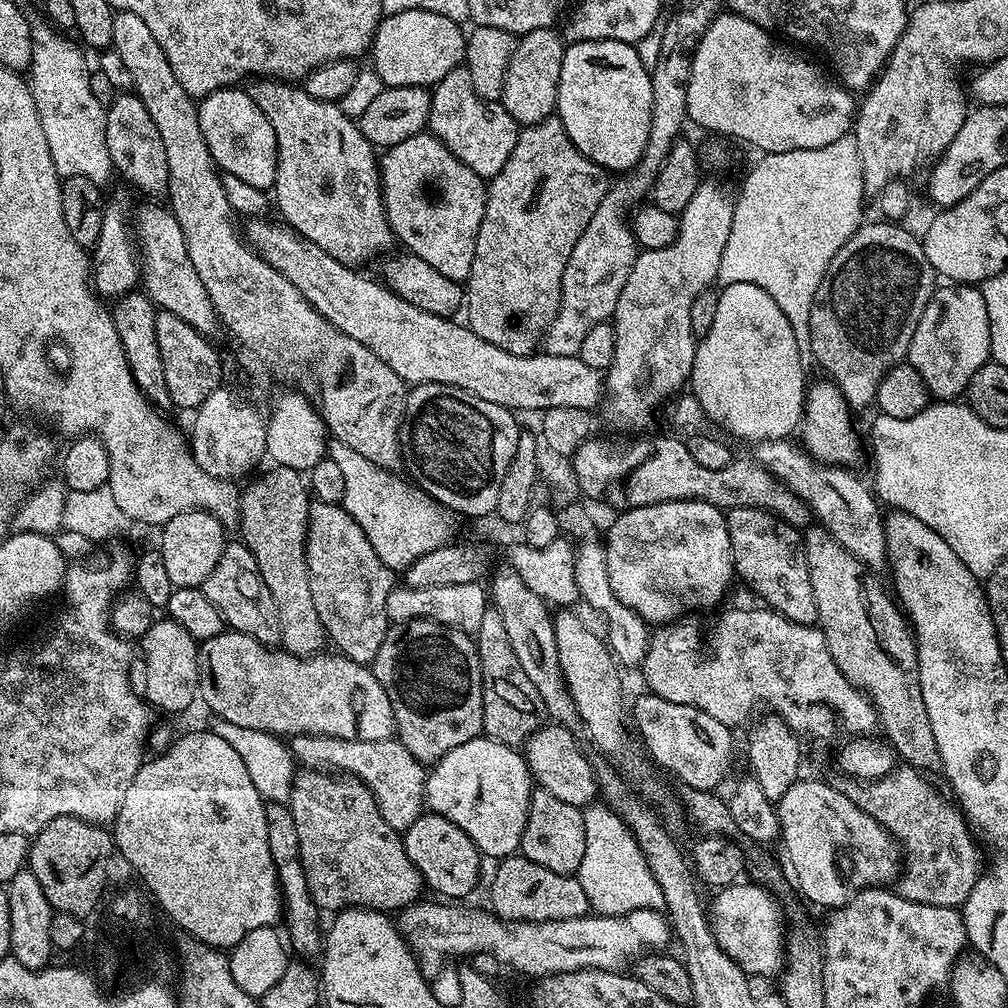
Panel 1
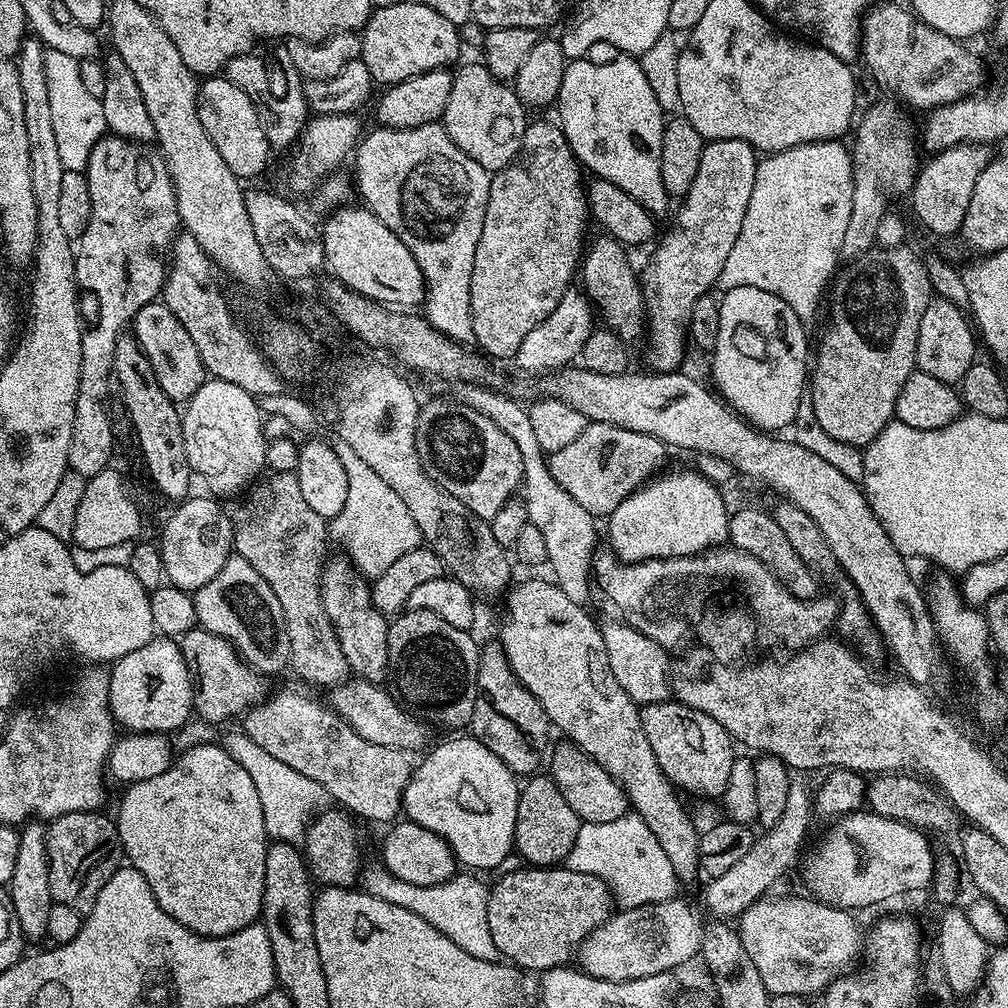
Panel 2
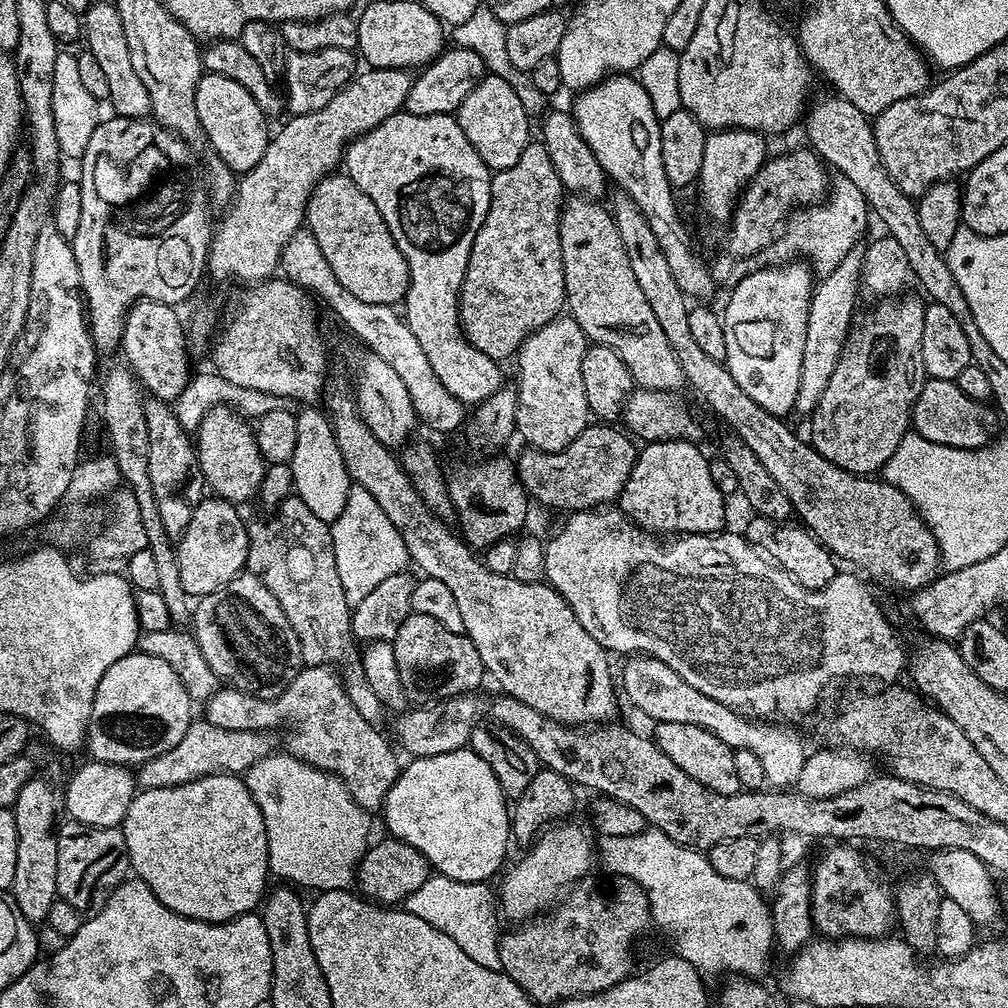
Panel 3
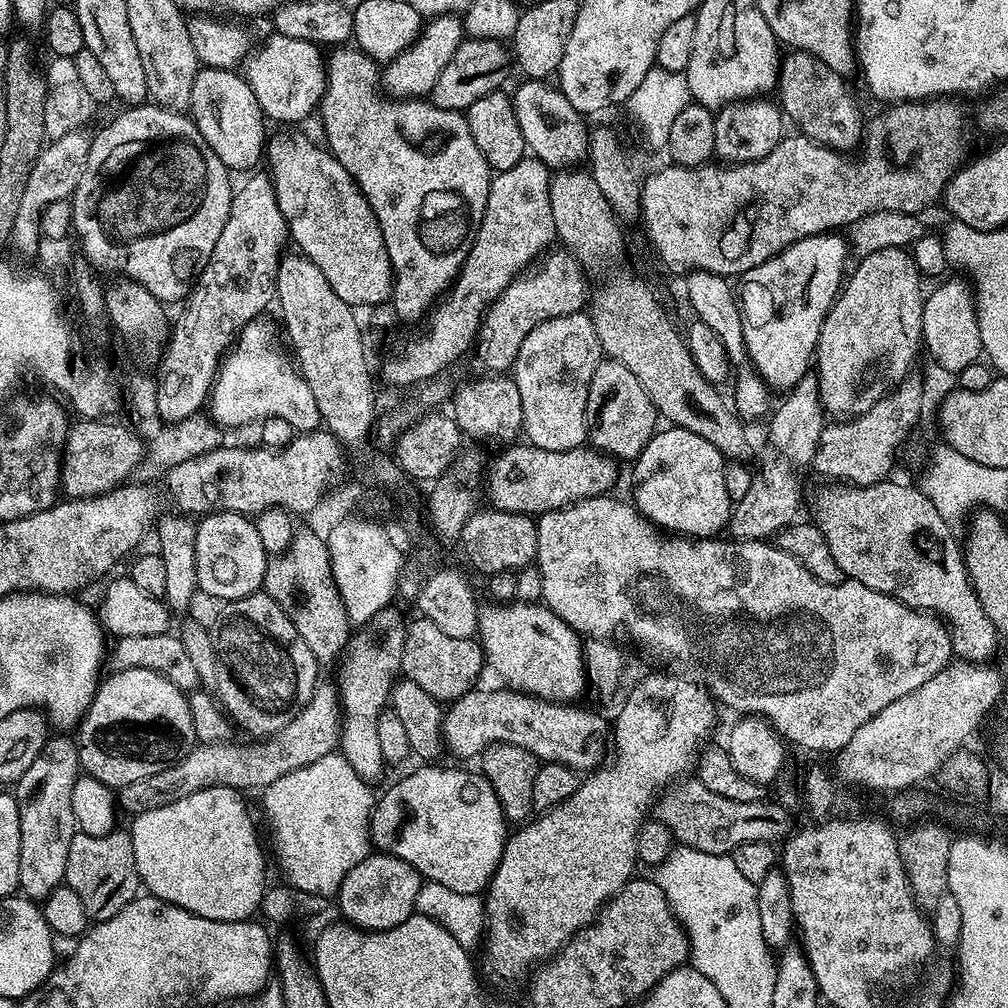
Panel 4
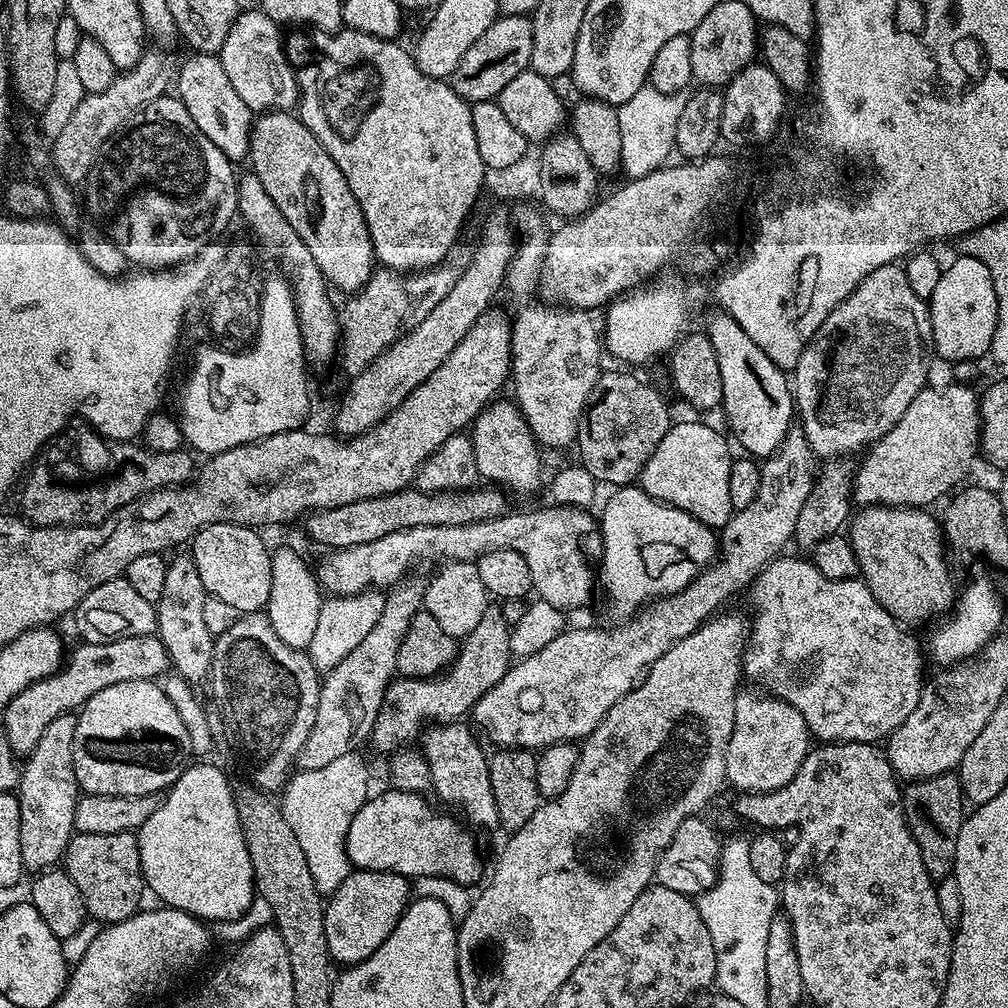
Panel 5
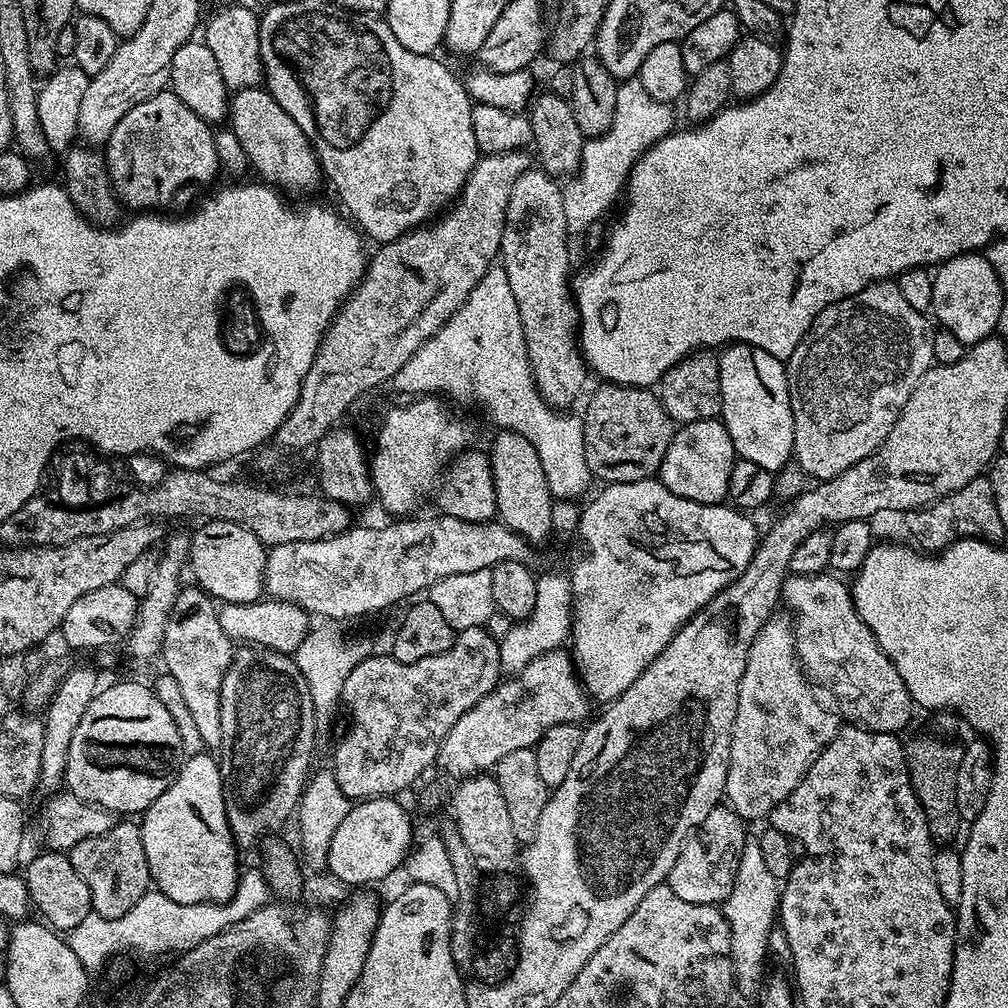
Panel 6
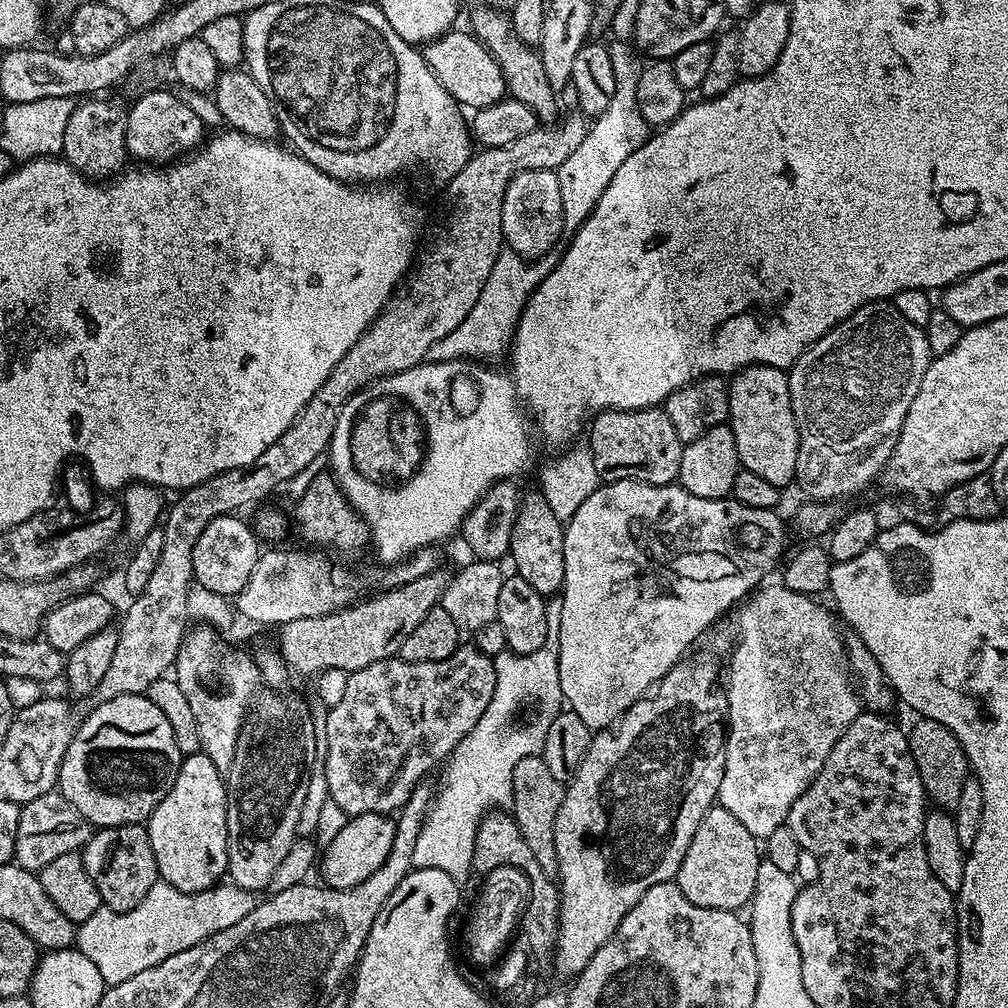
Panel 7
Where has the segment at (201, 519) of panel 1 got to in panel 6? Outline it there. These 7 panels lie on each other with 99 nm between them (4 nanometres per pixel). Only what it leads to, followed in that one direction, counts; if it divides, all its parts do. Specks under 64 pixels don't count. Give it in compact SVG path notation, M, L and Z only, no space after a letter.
M208 520L201 523L197 532L191 533L192 545L188 551L190 561L190 576L203 591L212 597L213 601L225 600L231 606L257 603L265 595L264 571L268 553L266 545L250 530L238 526L234 522Z

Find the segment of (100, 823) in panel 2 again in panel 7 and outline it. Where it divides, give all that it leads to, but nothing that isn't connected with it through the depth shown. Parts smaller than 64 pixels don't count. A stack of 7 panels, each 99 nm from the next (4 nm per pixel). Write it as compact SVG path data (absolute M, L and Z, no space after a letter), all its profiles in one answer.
M127 824L113 828L96 828L82 849L86 874L98 886L100 903L115 912L129 912L146 898L150 886L158 879L150 834L144 824Z

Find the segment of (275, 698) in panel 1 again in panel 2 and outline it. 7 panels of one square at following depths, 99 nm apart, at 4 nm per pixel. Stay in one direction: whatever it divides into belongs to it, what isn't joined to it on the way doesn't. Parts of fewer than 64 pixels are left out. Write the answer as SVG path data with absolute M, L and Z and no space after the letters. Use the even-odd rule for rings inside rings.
M197 626L179 637L178 643L192 675L192 706L199 719L220 726L223 720L243 717L249 708L261 704L269 695L270 688L264 685L267 684L265 677L253 672L252 667L236 653L236 647L226 642L226 638ZM349 678L335 689L330 699L331 707L336 709L338 715L366 742L374 742L374 746L386 746L405 754L413 754L419 748L427 749L429 725L419 716L409 714L404 705L396 701L387 687L372 684L368 680Z

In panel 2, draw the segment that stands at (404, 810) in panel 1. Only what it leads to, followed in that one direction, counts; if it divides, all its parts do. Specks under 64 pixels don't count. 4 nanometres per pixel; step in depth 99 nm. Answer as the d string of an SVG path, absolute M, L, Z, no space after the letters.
M300 688L273 691L261 704L249 708L242 717L243 733L271 757L313 779L353 817L391 825L401 815L404 791L414 771L413 765L408 765L409 757L393 748L366 742L366 738L353 730L335 708L325 701L324 705L318 697Z

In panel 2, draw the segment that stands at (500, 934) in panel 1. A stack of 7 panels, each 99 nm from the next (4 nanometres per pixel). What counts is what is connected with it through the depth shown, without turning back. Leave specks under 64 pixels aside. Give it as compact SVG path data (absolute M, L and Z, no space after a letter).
M681 898L663 900L657 904L643 904L637 908L625 908L609 916L606 923L595 928L578 946L579 967L595 980L637 980L654 974L672 972L687 960L697 959L700 944L704 941L705 921Z

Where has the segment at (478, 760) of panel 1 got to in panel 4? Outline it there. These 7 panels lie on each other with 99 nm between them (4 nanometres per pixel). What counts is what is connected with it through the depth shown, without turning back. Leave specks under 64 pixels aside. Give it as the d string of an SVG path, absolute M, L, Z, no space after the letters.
M436 766L420 767L424 768L416 768L409 776L402 777L393 788L385 790L384 797L381 798L380 796L375 801L371 819L371 843L379 851L386 853L388 856L396 856L402 862L410 862L410 866L414 866L414 870L418 870L418 874L425 881L447 886L449 890L455 890L457 894L474 894L475 896L480 896L487 889L490 881L492 881L492 875L495 874L498 862L504 853L504 841L510 835L510 828L504 819L502 806L494 794L490 782L479 771L473 770L473 772L467 772L464 768L432 768Z

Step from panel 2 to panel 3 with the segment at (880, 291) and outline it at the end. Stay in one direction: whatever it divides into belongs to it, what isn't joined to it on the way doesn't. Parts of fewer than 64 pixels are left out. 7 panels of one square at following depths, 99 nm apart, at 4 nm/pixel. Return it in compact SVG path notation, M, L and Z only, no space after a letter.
M908 295L881 299L877 303L880 305L869 316L861 315L853 323L838 358L838 366L834 366L834 374L830 374L830 382L826 382L822 398L818 398L818 406L810 414L812 447L822 454L822 458L834 462L834 466L842 470L853 472L855 476L871 477L889 462L899 443L910 432L912 407L914 402L918 402L918 394L922 394L926 379L922 362L922 322L926 304L919 295Z

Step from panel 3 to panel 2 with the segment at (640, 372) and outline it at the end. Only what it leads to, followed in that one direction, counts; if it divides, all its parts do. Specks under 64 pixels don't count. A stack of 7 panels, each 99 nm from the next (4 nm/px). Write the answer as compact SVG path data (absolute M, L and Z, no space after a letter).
M600 234L600 237L587 245L578 268L578 280L581 280L582 291L592 301L595 311L604 315L603 323L611 328L621 340L633 342L641 339L645 327L644 294L638 272L632 269L628 261L629 253L625 245L620 244L612 236Z

